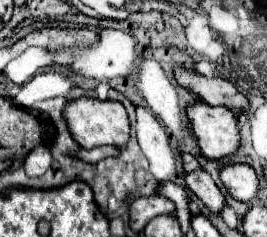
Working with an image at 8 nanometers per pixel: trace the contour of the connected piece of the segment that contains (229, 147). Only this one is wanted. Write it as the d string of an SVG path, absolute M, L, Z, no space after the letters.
M202 102L188 108L188 118L206 158L222 160L238 152L240 128L232 110L224 106L208 106Z

